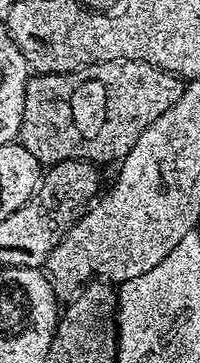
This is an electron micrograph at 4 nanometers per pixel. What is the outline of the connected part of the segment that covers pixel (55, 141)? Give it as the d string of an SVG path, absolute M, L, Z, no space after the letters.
M139 60L100 62L68 73L34 74L26 81L24 114L17 139L42 166L64 164L67 160L85 160L98 166L110 164L113 160L114 163L121 162L132 146L136 146L140 134L144 134L144 130L148 130L164 110L172 110L172 106L176 106L183 87L181 77Z

